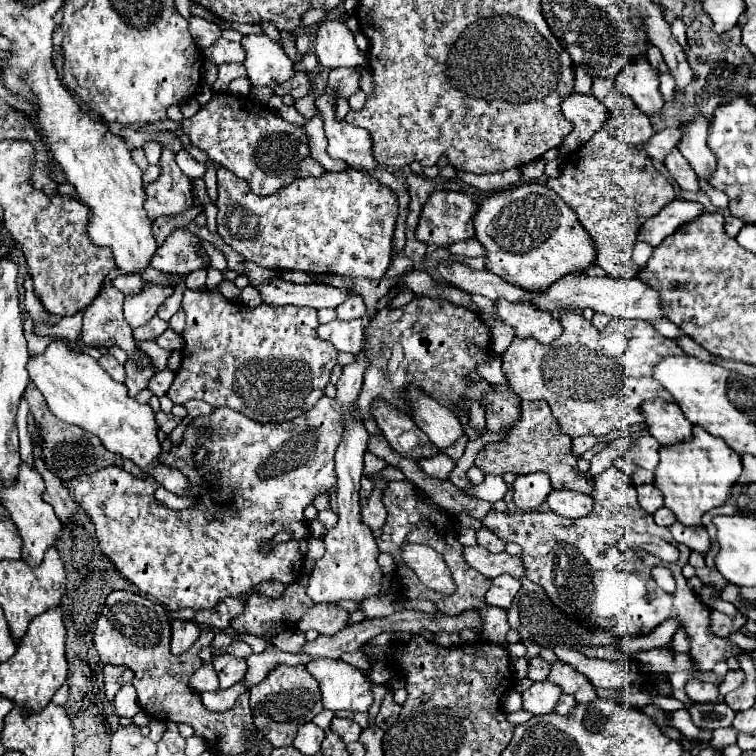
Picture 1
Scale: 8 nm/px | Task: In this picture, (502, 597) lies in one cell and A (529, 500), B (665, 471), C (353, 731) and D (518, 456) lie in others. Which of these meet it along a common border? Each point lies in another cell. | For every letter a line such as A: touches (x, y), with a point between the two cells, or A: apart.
A: apart
B: apart
C: apart
D: apart

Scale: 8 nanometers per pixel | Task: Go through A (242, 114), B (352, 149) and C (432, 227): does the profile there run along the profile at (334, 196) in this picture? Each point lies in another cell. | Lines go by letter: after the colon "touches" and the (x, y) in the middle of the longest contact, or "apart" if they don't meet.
A: touches (249, 185)
B: touches (358, 170)
C: apart

